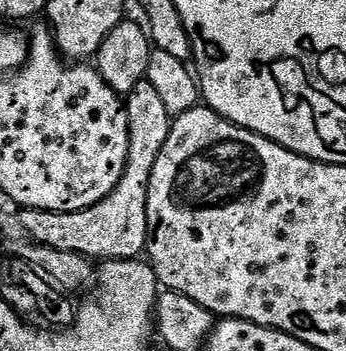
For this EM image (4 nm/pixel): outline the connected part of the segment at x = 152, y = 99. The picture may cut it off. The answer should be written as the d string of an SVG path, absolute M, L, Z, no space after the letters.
M148 80L135 84L124 99L123 109L127 112L127 128L129 129L129 147L127 148L127 164L123 168L123 176L113 191L99 204L86 210L76 210L73 214L67 212L47 212L46 210L22 209L21 226L28 237L40 246L59 248L63 252L84 254L90 260L112 260L115 258L140 259L145 254L147 244L147 192L151 184L151 168L155 168L155 160L159 160L159 152L163 152L163 144L167 144L167 136L173 127L174 115L167 112L159 91Z

